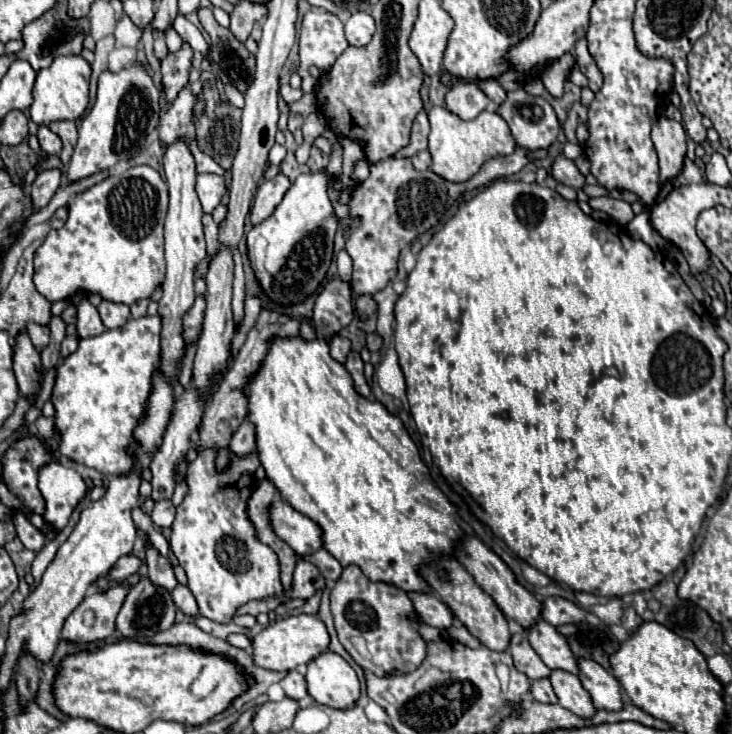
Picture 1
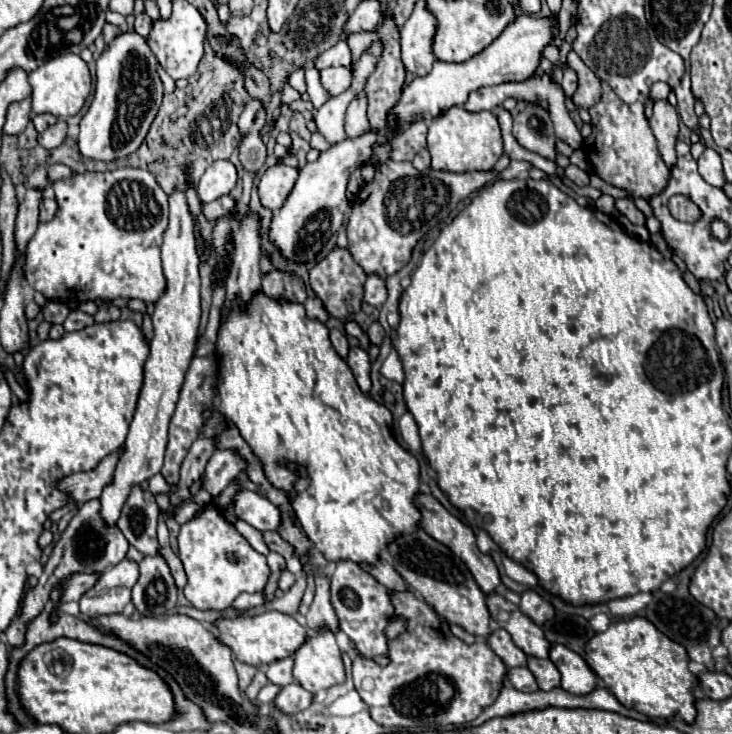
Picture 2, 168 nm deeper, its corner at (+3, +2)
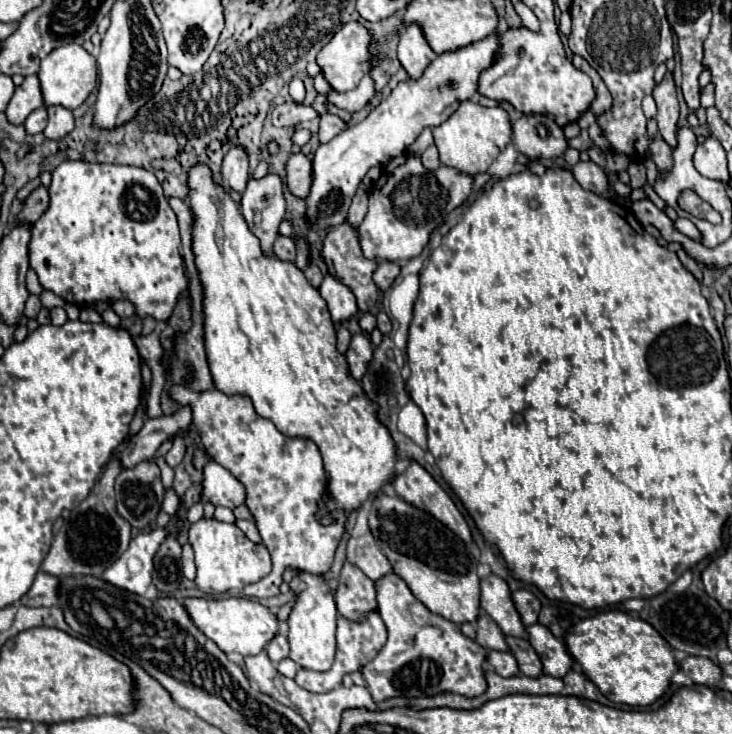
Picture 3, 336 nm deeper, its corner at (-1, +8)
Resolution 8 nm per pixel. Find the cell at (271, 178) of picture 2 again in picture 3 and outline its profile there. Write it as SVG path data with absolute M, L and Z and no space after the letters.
M300 152L300 154L292 154L286 162L286 184L288 190L298 196L304 198L306 192L310 190L310 176L312 176L312 164L310 160Z

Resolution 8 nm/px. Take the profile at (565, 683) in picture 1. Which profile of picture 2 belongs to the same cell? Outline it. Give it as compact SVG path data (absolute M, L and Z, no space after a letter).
M528 656L528 670L534 674L534 678L542 690L552 690L552 688L560 686L558 668L550 660L540 660L540 658Z

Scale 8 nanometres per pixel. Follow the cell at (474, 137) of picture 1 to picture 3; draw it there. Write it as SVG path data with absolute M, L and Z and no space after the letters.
M472 100L462 102L460 108L446 122L432 128L432 132L434 132L434 144L440 152L440 162L470 176L478 172L486 172L500 154L500 150L504 150L506 144L512 142L508 112L502 110L500 106L486 108Z

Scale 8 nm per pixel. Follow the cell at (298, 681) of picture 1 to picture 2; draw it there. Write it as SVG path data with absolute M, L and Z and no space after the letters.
M282 658L278 662L270 662L266 666L266 676L268 676L270 682L286 686L286 684L294 682L294 678L292 678L292 666L294 666L292 658Z

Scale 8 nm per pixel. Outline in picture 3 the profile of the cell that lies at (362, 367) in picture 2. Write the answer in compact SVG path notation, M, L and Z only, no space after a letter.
M354 334L352 336L352 342L350 342L350 348L346 352L346 360L350 364L350 372L356 380L362 380L366 368L370 366L374 358L374 350L372 350L372 344L368 340L368 336L364 334Z

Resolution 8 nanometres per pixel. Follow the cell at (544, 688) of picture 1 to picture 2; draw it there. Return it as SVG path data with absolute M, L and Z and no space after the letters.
M524 666L508 668L506 676L508 676L508 680L512 682L512 686L516 690L522 690L522 692L536 692L538 690L538 684L536 684L532 672L528 668L524 668Z

